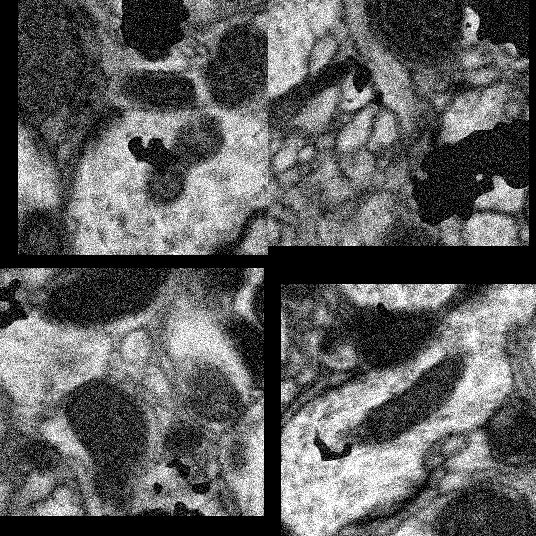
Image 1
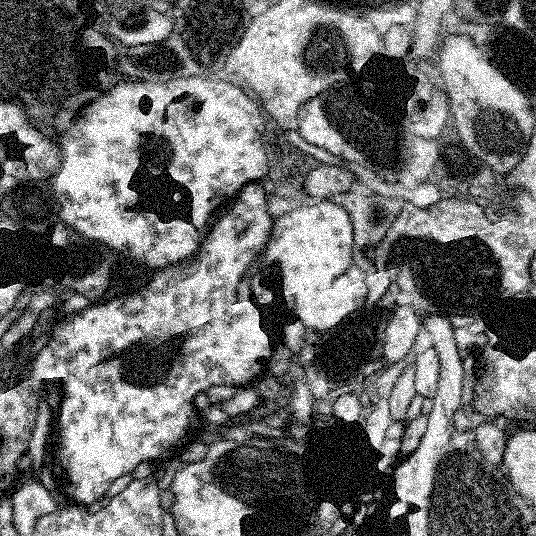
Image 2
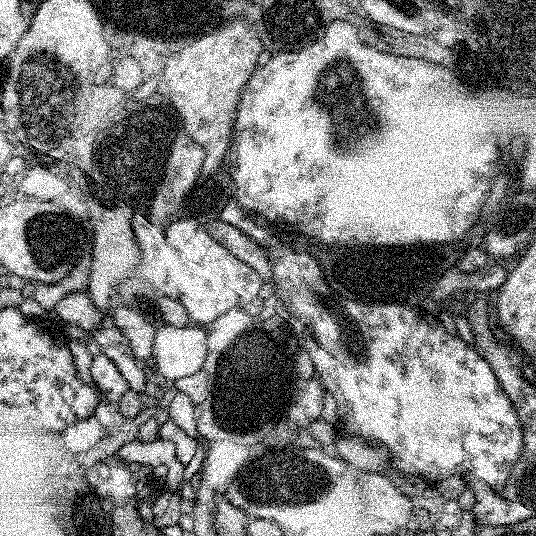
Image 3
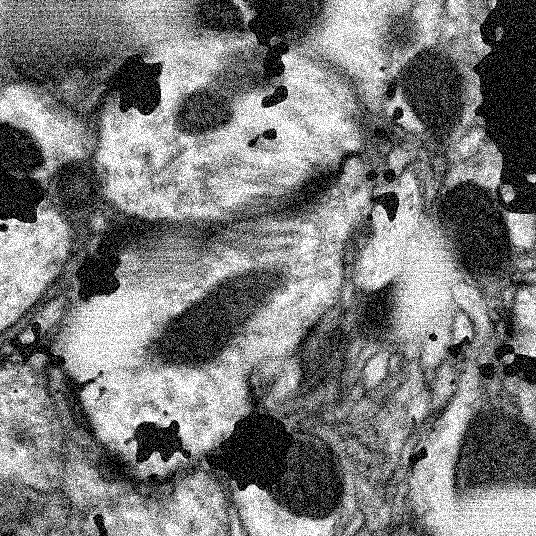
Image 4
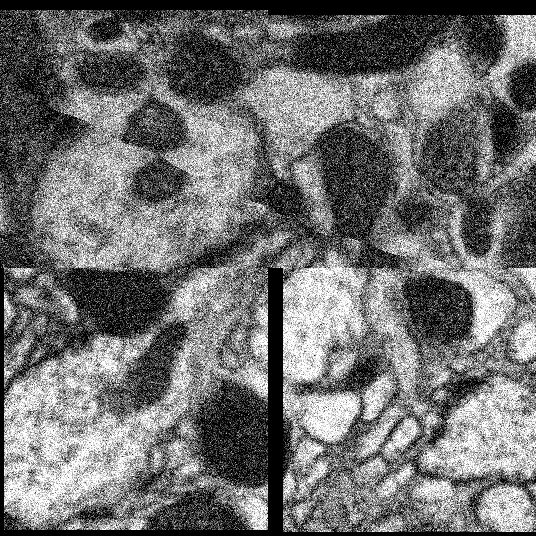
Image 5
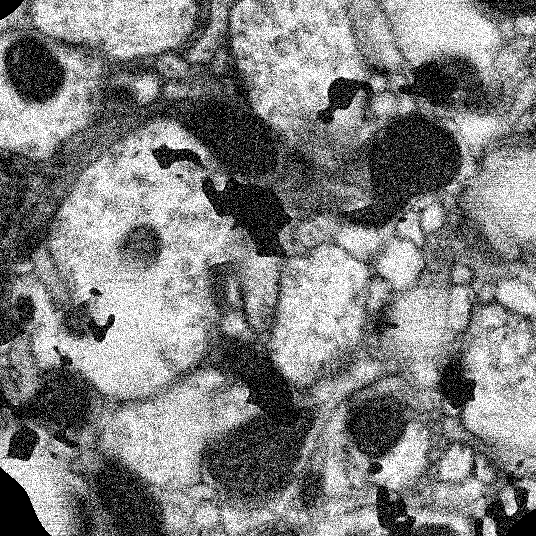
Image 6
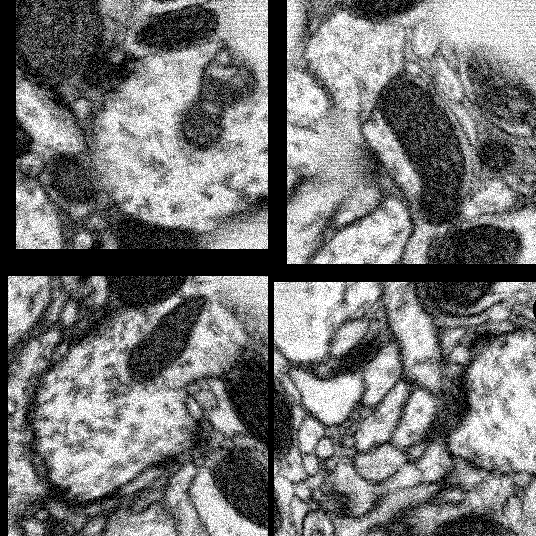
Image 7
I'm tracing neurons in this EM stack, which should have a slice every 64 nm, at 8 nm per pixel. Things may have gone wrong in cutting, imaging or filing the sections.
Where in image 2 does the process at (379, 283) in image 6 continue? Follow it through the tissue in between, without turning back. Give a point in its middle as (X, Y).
(378, 281)

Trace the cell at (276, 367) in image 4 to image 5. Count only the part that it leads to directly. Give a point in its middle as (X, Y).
(180, 450)

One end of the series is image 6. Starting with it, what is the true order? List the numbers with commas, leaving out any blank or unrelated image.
6, 3, 5, 7, 1, 4, 2

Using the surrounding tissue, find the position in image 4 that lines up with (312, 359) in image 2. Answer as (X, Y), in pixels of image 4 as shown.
(352, 320)

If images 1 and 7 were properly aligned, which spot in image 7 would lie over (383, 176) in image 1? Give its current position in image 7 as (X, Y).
(417, 471)

